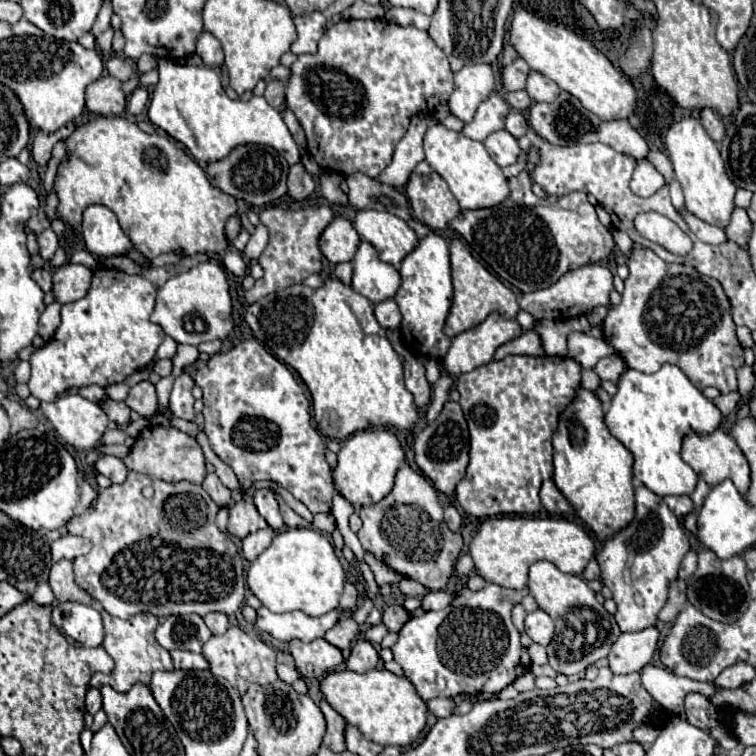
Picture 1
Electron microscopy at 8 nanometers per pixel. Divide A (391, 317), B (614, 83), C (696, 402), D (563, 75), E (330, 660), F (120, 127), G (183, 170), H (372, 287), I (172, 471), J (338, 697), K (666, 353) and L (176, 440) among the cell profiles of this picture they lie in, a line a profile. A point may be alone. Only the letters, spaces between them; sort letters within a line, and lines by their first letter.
A
B D
C
E
F G
H
I L
J
K

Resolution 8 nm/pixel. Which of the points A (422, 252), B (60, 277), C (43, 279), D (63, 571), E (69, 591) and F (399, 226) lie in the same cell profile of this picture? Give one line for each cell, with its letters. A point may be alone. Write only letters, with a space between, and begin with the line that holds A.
A
B
C
D E
F

